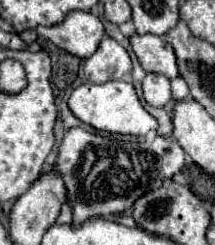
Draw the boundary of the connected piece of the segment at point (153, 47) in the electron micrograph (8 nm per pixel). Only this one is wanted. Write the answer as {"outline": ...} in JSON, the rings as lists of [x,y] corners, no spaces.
{"outline":[[[133,34],[129,40],[131,40],[131,48],[137,54],[145,72],[165,74],[169,80],[179,74],[177,62],[175,62],[175,52],[163,38],[155,36],[155,34],[143,34],[143,36]]]}

